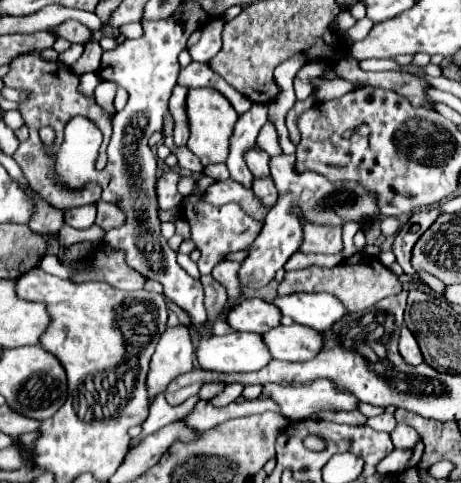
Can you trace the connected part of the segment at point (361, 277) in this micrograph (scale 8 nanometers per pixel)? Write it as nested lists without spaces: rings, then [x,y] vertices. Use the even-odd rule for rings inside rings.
[[[358,253],[332,269],[310,267],[310,269],[302,269],[302,271],[288,271],[284,281],[278,285],[278,295],[282,297],[282,295],[298,293],[298,291],[308,291],[308,293],[328,291],[328,293],[338,295],[340,301],[344,303],[344,307],[348,307],[348,311],[362,311],[366,307],[372,307],[376,301],[380,301],[384,297],[398,295],[402,291],[402,285],[398,281],[398,277],[378,261],[378,257]]]

